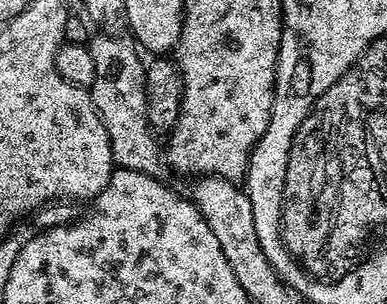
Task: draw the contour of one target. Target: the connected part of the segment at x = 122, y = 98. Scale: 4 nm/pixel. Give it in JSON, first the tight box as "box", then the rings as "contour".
{"box":[87,34,167,180],"contour":[[[94,34],[87,44],[91,61],[95,61],[95,81],[91,88],[93,104],[103,121],[103,129],[107,129],[114,164],[120,169],[131,169],[135,173],[164,180],[167,155],[162,144],[161,147],[157,144],[153,136],[156,135],[154,128],[149,125],[149,97],[145,93],[146,64],[143,59],[141,63],[142,52],[138,44],[122,35]]]}

